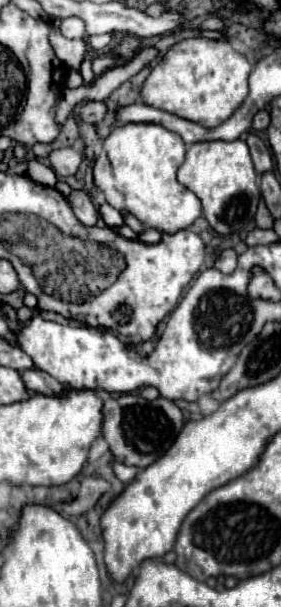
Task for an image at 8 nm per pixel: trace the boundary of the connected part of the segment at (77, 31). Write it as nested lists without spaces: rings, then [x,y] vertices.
[[[71,16],[65,18],[61,22],[61,32],[65,38],[81,38],[85,34],[85,26],[83,26],[83,20],[77,16]]]

